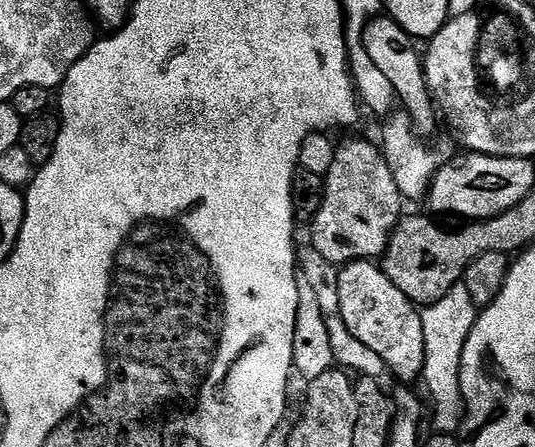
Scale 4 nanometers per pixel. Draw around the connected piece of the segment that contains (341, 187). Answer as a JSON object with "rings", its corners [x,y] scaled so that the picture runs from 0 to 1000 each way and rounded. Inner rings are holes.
{"rings":[[[654,311],[649,320],[630,322],[621,351],[621,378],[606,396],[609,430],[598,459],[598,477],[591,477],[587,497],[578,501],[578,541],[594,559],[606,579],[626,593],[645,593],[669,582],[705,582],[721,568],[721,550],[729,544],[729,526],[744,508],[744,492],[755,479],[755,447],[740,414],[740,396],[725,369],[721,349],[705,327],[699,329],[684,311]]]}

